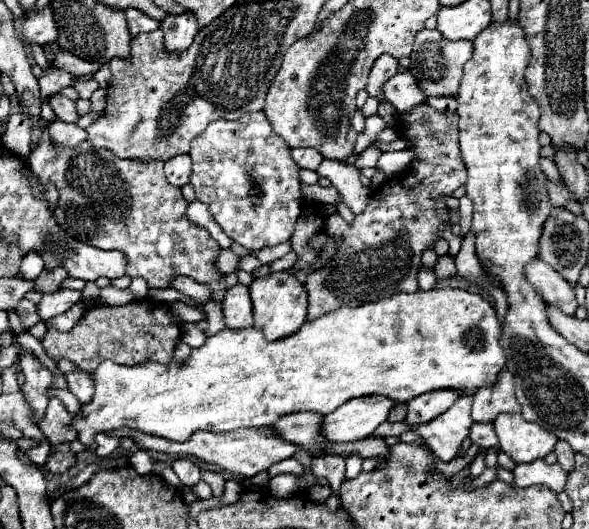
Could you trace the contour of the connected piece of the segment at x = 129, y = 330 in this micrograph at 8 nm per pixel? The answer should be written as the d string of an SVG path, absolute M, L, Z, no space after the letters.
M145 299L133 301L123 307L95 305L87 309L83 319L71 331L61 333L51 327L43 337L43 347L53 361L69 359L77 367L93 371L105 359L113 359L121 365L135 365L147 359L155 359L157 363L169 363L173 359L173 349L179 341L179 335L181 327L171 313L171 305Z

